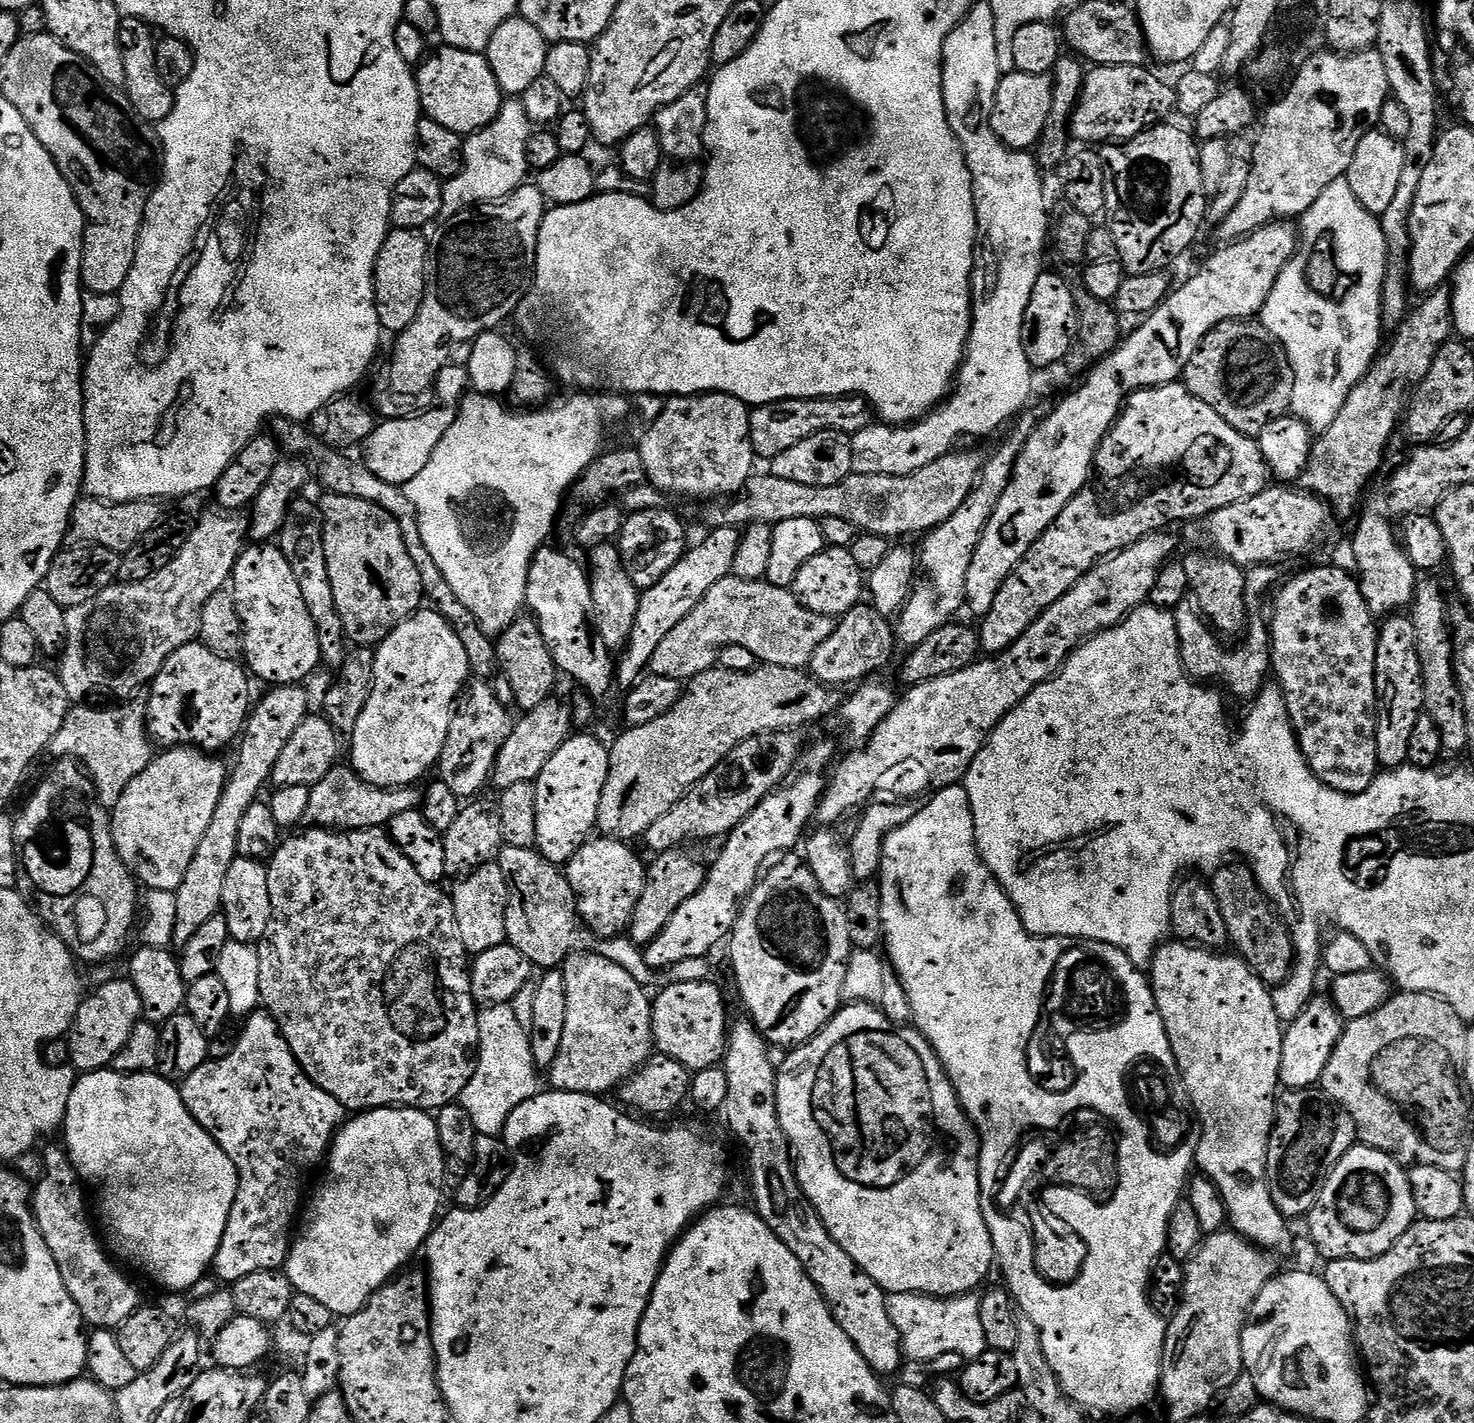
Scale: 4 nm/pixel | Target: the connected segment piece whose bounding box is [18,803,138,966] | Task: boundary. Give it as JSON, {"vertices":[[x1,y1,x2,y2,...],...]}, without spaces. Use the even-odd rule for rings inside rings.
{"vertices":[[100,803,94,808,92,818,96,818,96,860,88,882,80,890,74,888,70,894,66,894,66,898,58,900,58,882,46,882,46,876,42,876,42,882,38,882,38,886,18,886,20,895,37,909,48,908,47,923,68,945,73,957,80,962,85,960,88,966,115,961,115,956,123,950,124,939,136,916,136,888,138,889,137,881,116,853,109,809]]}

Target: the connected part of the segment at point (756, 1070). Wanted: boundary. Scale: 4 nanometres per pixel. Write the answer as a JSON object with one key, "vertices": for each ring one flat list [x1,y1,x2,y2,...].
{"vertices":[[733,1019,728,1029,728,1043,724,1049,722,1061,725,1076,722,1115,724,1114,729,1130,744,1143,744,1148,748,1151,748,1172,752,1175,752,1196,756,1199,754,1211,764,1219,768,1229,794,1254,794,1258,798,1258,798,1262,804,1267,806,1274,832,1309,832,1316,838,1322,838,1326,842,1326,846,1338,854,1342,858,1354,862,1354,862,1358,872,1367,873,1372,887,1378,891,1372,899,1370,902,1349,898,1330,894,1322,890,1322,886,1293,837,1244,832,1242,832,1237,821,1225,819,1216,811,1211,809,1205,802,1199,802,1193,796,1183,794,1153,787,1138,784,1137,784,1131,780,1128,780,1120,776,1117,777,1069,774,1064,772,1068,772,1060,768,1057,770,1048,760,1031,756,1029,751,1019,743,1019]]}

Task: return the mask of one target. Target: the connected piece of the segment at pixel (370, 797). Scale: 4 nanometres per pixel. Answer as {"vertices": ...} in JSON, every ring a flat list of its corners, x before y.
{"vertices":[[337,766,317,784,313,784,306,802,305,825,321,830,362,830,391,825,398,814,417,811,422,804,419,787,379,788,368,784,348,766]]}

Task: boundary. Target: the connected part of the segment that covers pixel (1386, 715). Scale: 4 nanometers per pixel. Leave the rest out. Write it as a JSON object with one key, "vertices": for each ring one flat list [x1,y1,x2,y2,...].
{"vertices":[[1393,614,1379,625,1376,638,1376,763,1381,769,1401,767,1408,760,1410,734,1424,712,1424,687,1411,619]]}

